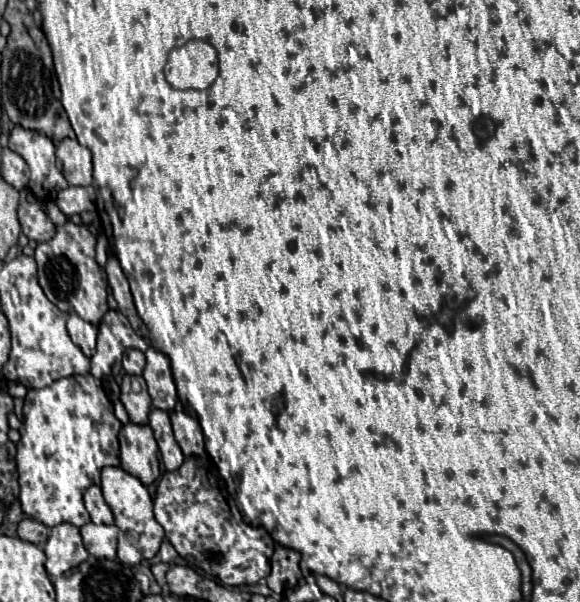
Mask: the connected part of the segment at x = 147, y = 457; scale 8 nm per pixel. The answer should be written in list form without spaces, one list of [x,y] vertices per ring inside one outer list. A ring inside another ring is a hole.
[[[128,422],[126,426],[122,426],[118,440],[122,468],[140,478],[144,484],[154,482],[160,476],[160,462],[158,444],[150,426]]]

